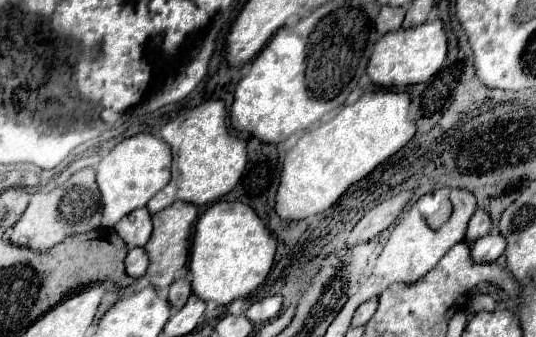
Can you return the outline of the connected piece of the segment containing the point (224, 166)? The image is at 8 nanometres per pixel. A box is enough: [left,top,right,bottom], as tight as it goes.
[147,101,247,215]

